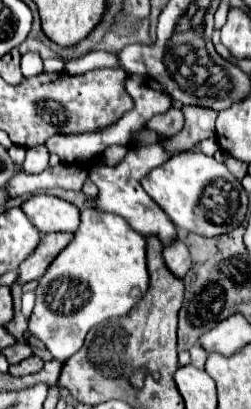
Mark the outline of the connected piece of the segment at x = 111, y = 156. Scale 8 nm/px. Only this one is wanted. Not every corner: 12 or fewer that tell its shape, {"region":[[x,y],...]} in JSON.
{"region":[[127,146],[107,147],[103,156],[109,167],[119,164],[127,154]]}

